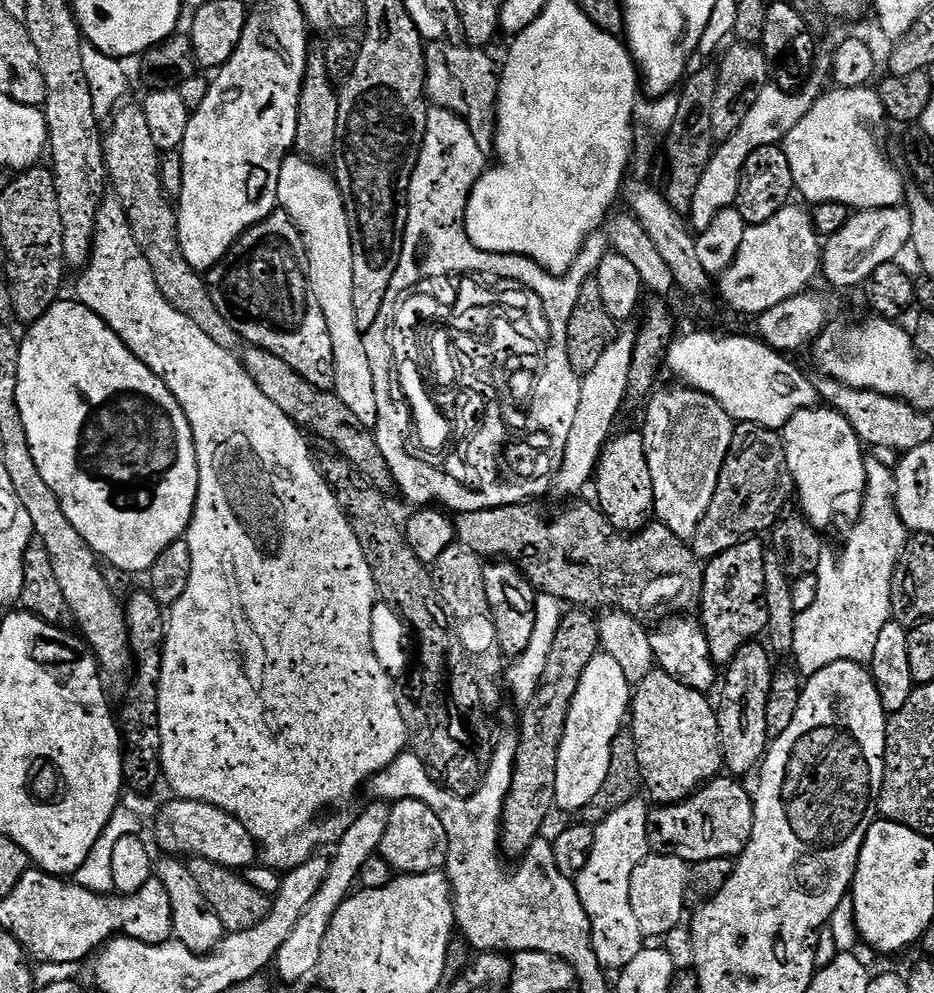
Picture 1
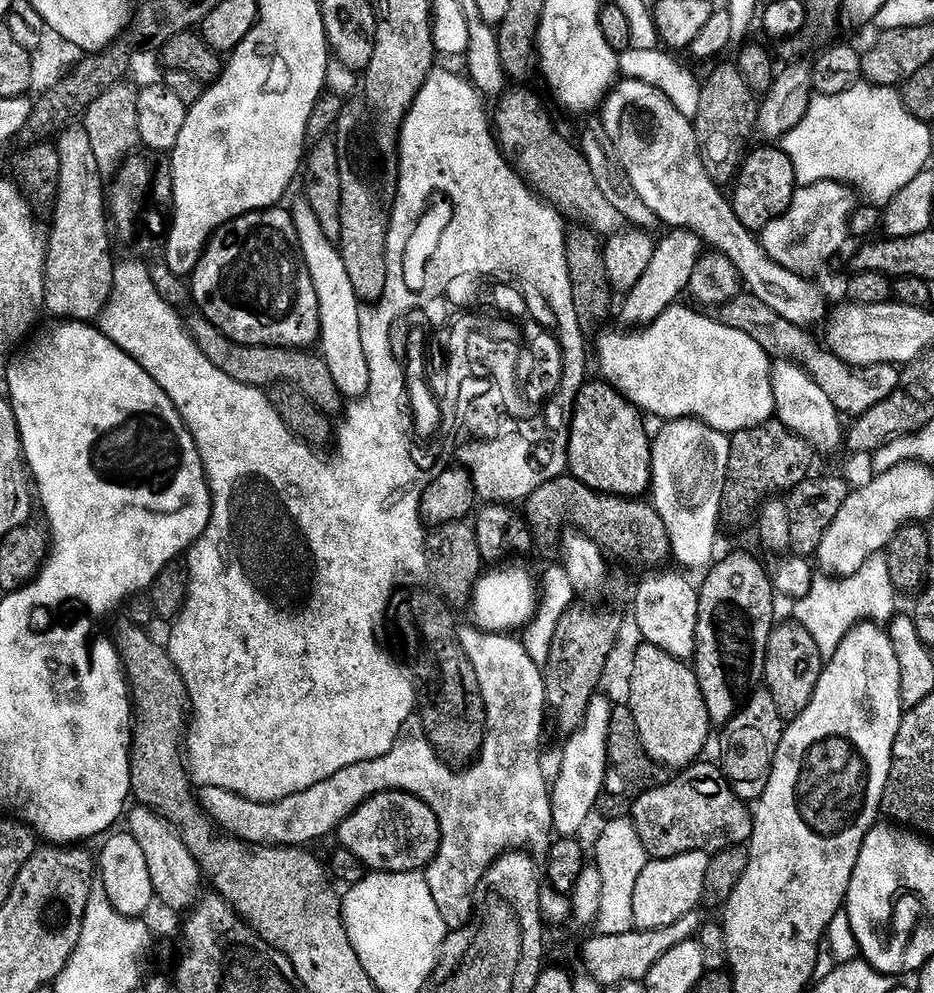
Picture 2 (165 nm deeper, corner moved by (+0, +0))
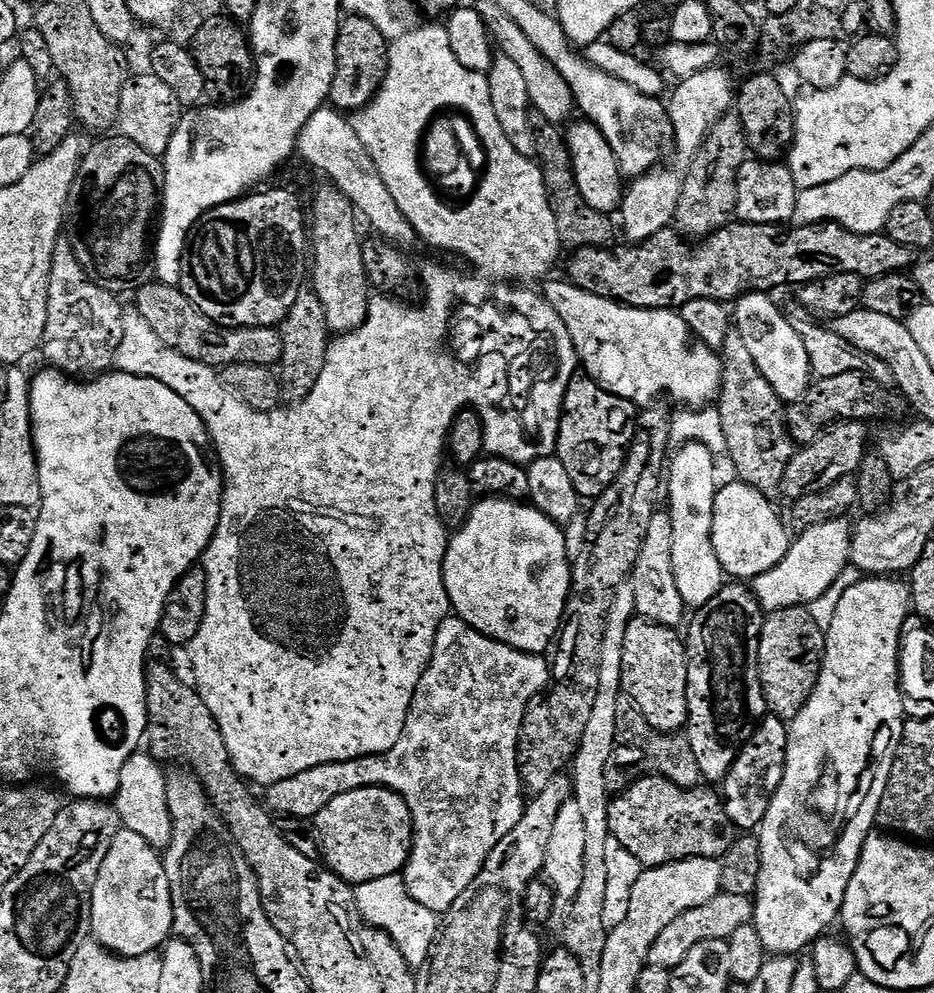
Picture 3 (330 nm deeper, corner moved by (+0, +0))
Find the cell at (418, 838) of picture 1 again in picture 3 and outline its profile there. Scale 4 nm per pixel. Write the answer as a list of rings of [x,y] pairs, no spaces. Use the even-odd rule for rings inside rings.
[[[359,788],[338,794],[314,817],[319,855],[340,880],[353,886],[403,873],[412,853],[410,806],[388,788]]]

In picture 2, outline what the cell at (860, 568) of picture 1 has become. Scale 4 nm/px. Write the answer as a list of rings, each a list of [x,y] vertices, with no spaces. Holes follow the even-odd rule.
[[[882,556],[868,559],[862,569],[850,577],[822,579],[817,585],[817,582],[811,583],[808,591],[795,601],[793,619],[810,631],[819,653],[827,662],[837,652],[845,634],[857,623],[871,620],[873,623],[886,624],[891,621],[896,612],[896,589],[886,559]]]

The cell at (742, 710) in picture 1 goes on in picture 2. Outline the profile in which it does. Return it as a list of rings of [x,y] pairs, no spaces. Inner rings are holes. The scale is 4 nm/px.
[[[757,690],[744,702],[743,708],[733,720],[723,725],[724,764],[722,771],[728,777],[728,785],[734,794],[745,802],[755,802],[770,782],[772,763],[778,754],[778,746],[784,737],[786,722],[778,714],[778,706],[767,690]]]

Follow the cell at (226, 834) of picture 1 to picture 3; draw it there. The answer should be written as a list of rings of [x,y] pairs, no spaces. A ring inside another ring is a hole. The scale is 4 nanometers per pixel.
[[[459,618],[444,620],[436,635],[432,662],[422,674],[422,678],[418,682],[418,690],[414,690],[414,698],[410,702],[404,733],[402,738],[398,738],[396,745],[382,756],[363,756],[357,760],[323,764],[317,768],[302,770],[302,774],[294,774],[294,778],[286,778],[277,784],[267,785],[266,807],[268,811],[280,818],[295,817],[297,820],[308,822],[316,817],[326,805],[334,802],[334,798],[338,794],[346,794],[350,790],[359,788],[388,788],[391,792],[396,792],[406,802],[406,806],[410,806],[412,815],[412,853],[408,859],[408,865],[404,867],[402,873],[406,886],[415,900],[422,902],[422,906],[426,906],[437,914],[447,913],[461,903],[470,882],[474,882],[474,878],[480,873],[480,868],[486,862],[488,849],[498,846],[498,842],[502,842],[502,838],[506,838],[506,834],[510,834],[510,830],[514,830],[514,826],[518,826],[518,822],[522,822],[522,814],[526,807],[526,789],[520,780],[520,763],[516,753],[520,751],[520,731],[524,725],[524,715],[528,704],[547,686],[550,679],[550,664],[547,659],[545,661],[544,659],[543,655],[519,652],[508,644],[500,644],[497,640],[491,640],[489,636],[484,636],[478,630],[471,628],[465,620]]]

